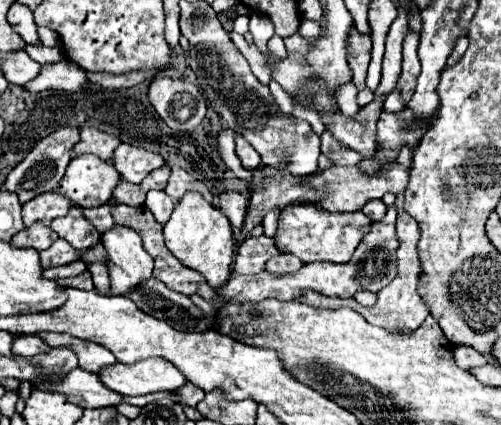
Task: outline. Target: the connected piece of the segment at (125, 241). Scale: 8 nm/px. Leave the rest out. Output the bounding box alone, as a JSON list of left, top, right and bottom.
[101,226,153,296]

